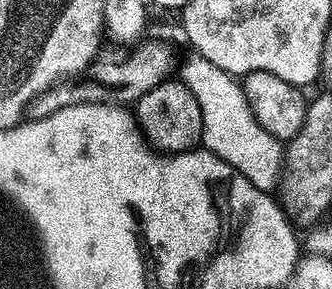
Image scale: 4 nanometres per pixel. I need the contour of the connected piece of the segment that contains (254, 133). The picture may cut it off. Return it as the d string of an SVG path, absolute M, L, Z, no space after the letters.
M199 55L191 56L185 59L180 73L178 69L178 77L194 95L194 99L198 99L198 107L202 107L203 148L208 148L207 152L211 156L221 157L223 161L230 163L230 167L236 172L246 175L246 179L250 179L250 183L254 183L254 187L265 191L275 190L275 185L280 181L280 168L285 168L286 165L285 146L277 141L270 131L266 131L260 125L255 114L252 113L251 106L248 105L243 84L233 74L222 71L222 67L214 67L214 63L210 63L210 59Z

